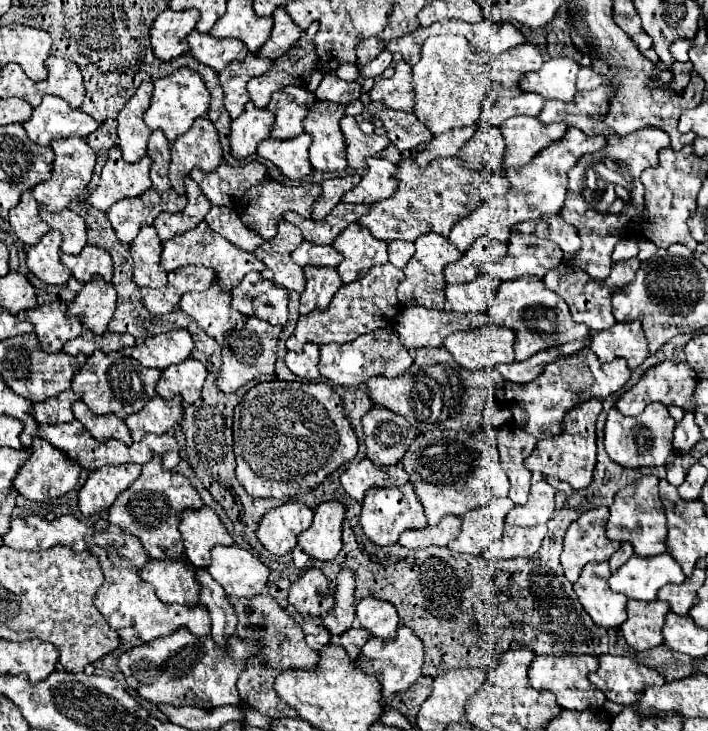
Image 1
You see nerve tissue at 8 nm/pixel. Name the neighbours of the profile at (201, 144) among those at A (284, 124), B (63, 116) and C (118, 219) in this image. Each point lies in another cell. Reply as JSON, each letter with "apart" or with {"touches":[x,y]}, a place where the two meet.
{"A":"apart","B":"apart","C":{"touches":[177,192]}}

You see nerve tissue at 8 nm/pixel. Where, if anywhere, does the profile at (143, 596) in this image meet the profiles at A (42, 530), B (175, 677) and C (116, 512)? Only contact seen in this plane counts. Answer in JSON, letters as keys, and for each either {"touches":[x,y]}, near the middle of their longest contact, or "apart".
{"A":{"touches":[88,536]},"B":{"touches":[171,634]},"C":{"touches":[134,535]}}

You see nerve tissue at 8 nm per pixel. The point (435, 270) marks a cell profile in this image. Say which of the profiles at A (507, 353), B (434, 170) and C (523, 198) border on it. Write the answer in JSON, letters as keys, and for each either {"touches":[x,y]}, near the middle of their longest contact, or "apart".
{"A":"apart","B":{"touches":[431,232]},"C":{"touches":[455,245]}}

